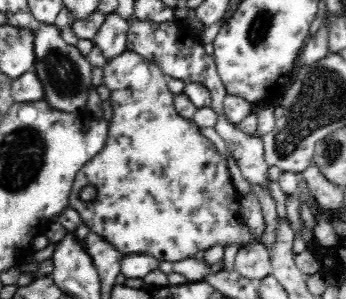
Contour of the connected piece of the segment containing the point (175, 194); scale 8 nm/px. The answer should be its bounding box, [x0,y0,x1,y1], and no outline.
[69,50,252,263]

